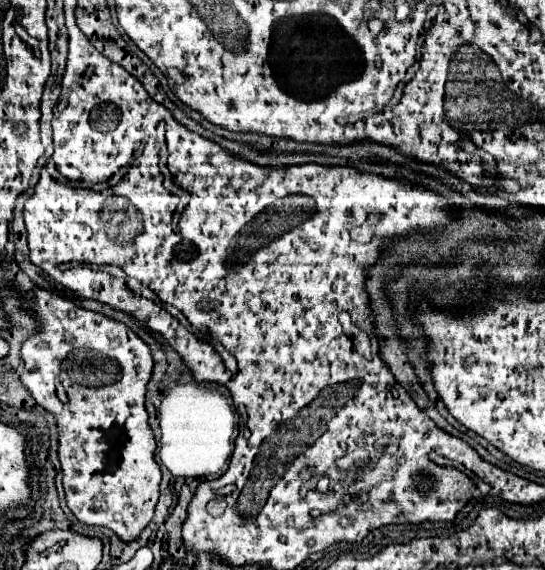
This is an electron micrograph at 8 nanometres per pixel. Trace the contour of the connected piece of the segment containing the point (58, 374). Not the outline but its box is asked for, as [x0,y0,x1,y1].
[20,274,162,542]

